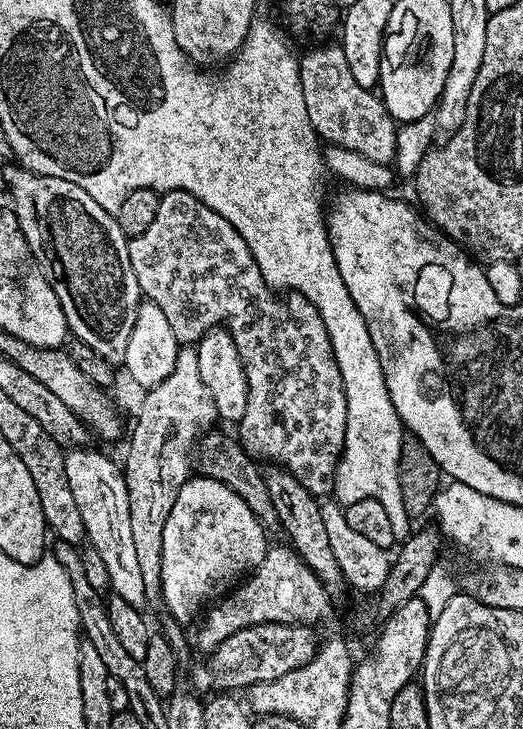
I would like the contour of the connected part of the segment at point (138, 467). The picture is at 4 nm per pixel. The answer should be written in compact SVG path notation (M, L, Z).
M184 346L174 362L174 370L170 370L170 378L158 382L158 386L147 389L143 393L144 401L140 404L140 417L136 425L131 425L128 440L128 453L122 459L122 471L126 490L130 498L130 531L134 537L134 550L138 553L138 567L142 570L142 582L146 586L148 604L163 605L164 595L160 579L162 578L162 534L166 530L166 518L170 518L170 510L174 510L174 502L178 502L178 494L182 486L194 472L194 449L201 436L217 423L214 410L214 398L210 398L210 390L202 382L202 374L198 374L198 354L195 347Z

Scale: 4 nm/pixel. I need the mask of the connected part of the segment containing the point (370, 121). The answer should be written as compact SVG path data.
M332 42L325 48L312 48L305 56L299 57L300 81L302 94L306 98L306 111L310 113L310 122L314 126L317 137L329 145L345 147L373 162L391 165L396 158L397 121L384 109L384 101L371 88L358 86L354 82L354 74L350 74L350 66L346 62L346 54L339 43Z

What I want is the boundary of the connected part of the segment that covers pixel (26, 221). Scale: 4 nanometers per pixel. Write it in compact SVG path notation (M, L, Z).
M8 166L2 172L12 191L10 204L33 256L58 294L69 333L98 350L113 366L119 365L142 303L138 278L130 266L129 237L122 234L115 215L102 210L82 186L15 167Z

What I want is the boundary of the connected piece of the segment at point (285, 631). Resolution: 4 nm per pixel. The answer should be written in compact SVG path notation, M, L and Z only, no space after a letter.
M280 623L255 624L235 631L209 653L207 664L202 662L191 670L191 689L200 694L236 692L238 688L246 690L250 685L276 681L313 659L318 647L314 632L311 625Z

